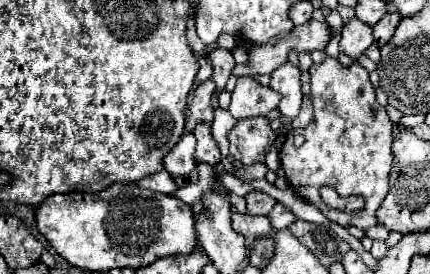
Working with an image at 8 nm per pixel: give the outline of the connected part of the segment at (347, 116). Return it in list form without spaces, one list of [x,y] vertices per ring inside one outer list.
[[[327,57],[321,65],[313,63],[309,69],[311,75],[311,101],[313,101],[313,119],[307,127],[303,129],[293,129],[287,135],[287,141],[281,149],[281,163],[285,167],[285,177],[291,183],[291,187],[295,189],[295,193],[321,209],[321,213],[331,221],[331,209],[325,207],[325,203],[321,201],[319,189],[321,187],[333,187],[339,195],[359,195],[365,199],[365,209],[351,215],[351,219],[345,213],[339,213],[337,223],[347,227],[347,225],[355,225],[359,229],[369,229],[377,225],[375,219],[375,211],[379,209],[379,205],[383,203],[387,189],[389,189],[389,171],[391,171],[391,141],[393,141],[393,123],[387,115],[387,111],[377,103],[375,99],[375,89],[369,81],[369,73],[359,65],[353,63],[351,67],[343,67],[337,59]]]

